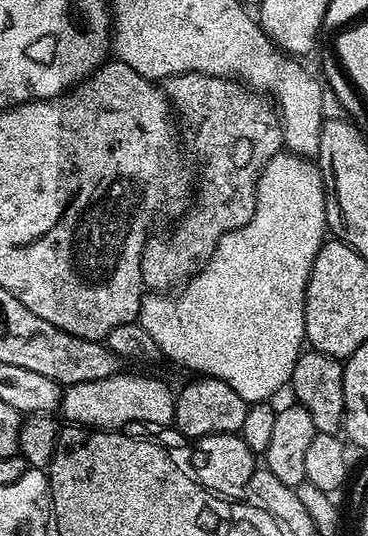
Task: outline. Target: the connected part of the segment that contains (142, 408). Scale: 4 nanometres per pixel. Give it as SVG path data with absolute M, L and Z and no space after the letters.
M118 372L103 380L87 380L83 384L64 387L59 410L65 413L66 423L98 430L129 428L132 422L168 427L175 416L176 403L174 387L167 383Z

